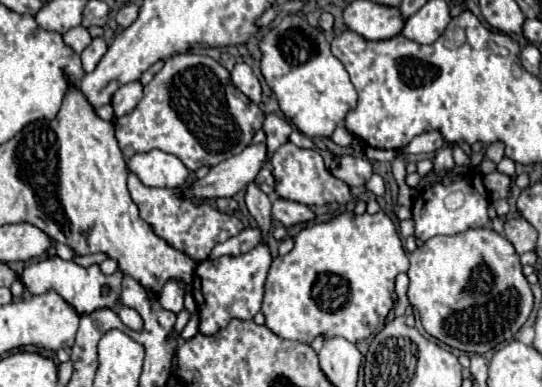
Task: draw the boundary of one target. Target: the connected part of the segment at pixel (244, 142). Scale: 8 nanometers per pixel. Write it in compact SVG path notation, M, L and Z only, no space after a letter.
M176 54L168 58L162 70L144 86L144 96L134 108L134 112L116 120L114 128L116 140L126 158L136 152L148 152L158 148L162 152L178 156L188 170L196 172L200 164L218 164L228 156L240 154L252 142L254 132L262 128L262 120L264 112L232 84L230 72L222 64L218 64L210 56Z

